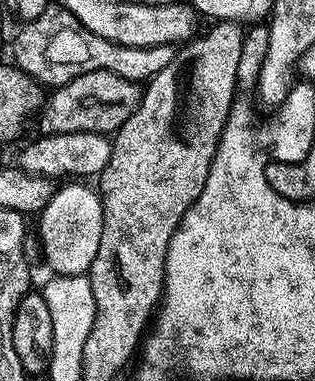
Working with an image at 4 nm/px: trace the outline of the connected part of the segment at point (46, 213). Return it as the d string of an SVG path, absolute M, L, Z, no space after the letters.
M68 182L68 184L63 188L63 186L57 187L56 192L50 198L50 202L45 206L43 210L38 214L38 220L40 220L40 232L38 231L38 243L42 249L42 260L45 260L50 267L53 268L56 276L83 276L89 271L94 262L94 258L98 254L98 242L102 242L102 226L104 225L104 207L100 201L100 193L95 187L87 188L87 183L84 182Z

